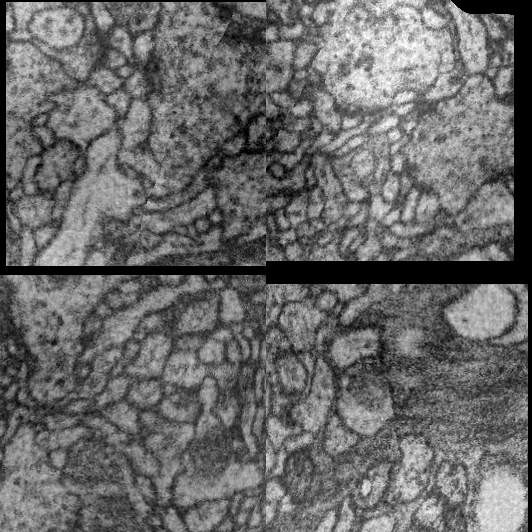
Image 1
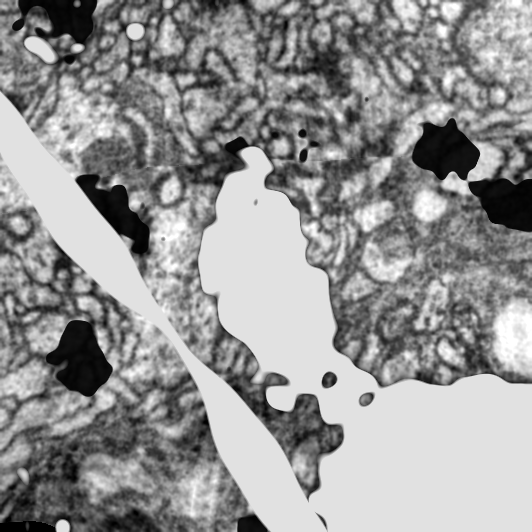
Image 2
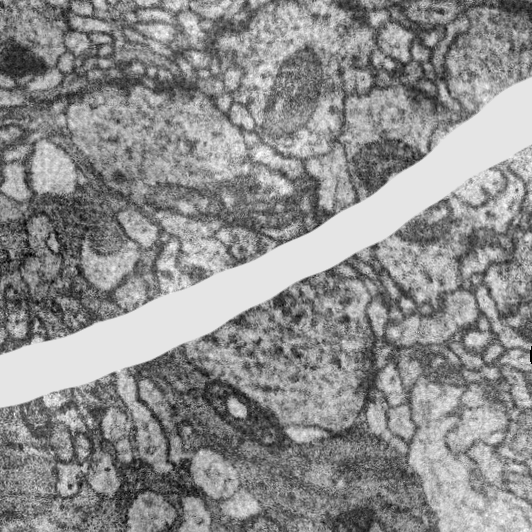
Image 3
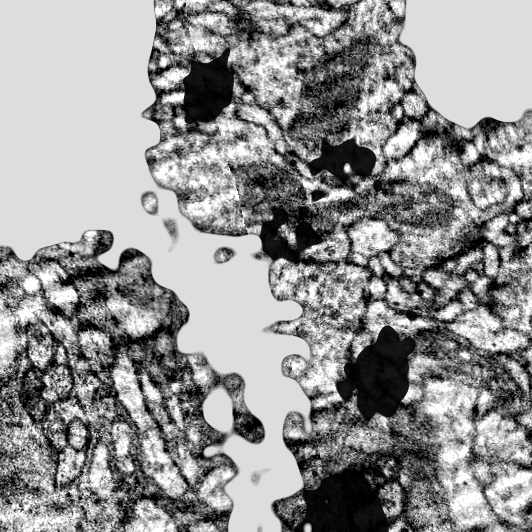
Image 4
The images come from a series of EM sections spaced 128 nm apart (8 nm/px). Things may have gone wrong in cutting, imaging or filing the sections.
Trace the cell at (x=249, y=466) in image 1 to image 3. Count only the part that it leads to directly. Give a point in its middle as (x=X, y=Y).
(x=334, y=192)

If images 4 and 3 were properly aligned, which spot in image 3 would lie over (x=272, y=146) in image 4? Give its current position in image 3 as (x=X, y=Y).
(x=251, y=138)

